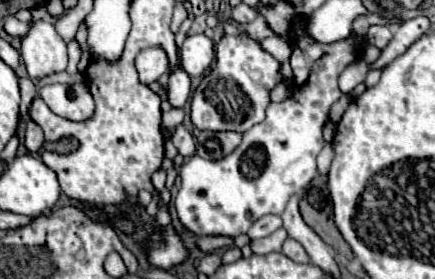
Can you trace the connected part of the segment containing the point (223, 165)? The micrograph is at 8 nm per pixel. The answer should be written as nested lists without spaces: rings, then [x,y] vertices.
[[[296,19],[292,23],[292,57],[290,65],[294,69],[294,83],[292,83],[292,97],[282,101],[282,103],[270,103],[266,109],[266,119],[258,123],[258,127],[252,127],[246,131],[242,137],[240,147],[230,153],[226,159],[220,161],[206,161],[198,155],[192,155],[188,163],[178,167],[180,175],[180,191],[176,195],[176,211],[180,221],[194,233],[194,235],[228,235],[228,237],[238,237],[240,233],[248,233],[250,225],[268,215],[280,215],[294,193],[307,193],[312,179],[316,177],[316,155],[324,149],[326,141],[322,137],[322,127],[328,119],[330,105],[340,99],[340,89],[338,89],[338,75],[348,67],[352,61],[358,59],[354,55],[354,47],[350,47],[350,37],[344,39],[342,43],[332,43],[330,47],[322,47],[320,43],[314,43],[304,27],[302,21]]]

